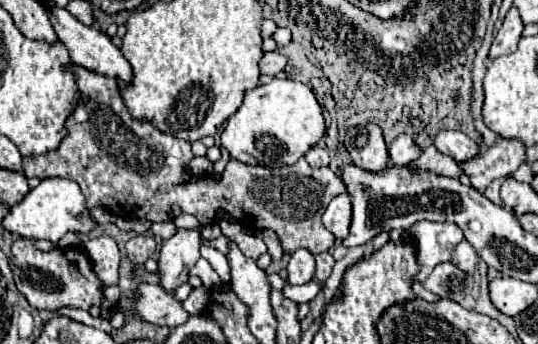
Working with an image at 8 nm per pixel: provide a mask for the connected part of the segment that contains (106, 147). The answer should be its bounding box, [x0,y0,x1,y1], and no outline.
[24,63,348,255]

